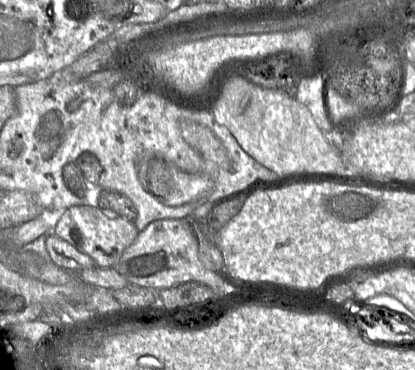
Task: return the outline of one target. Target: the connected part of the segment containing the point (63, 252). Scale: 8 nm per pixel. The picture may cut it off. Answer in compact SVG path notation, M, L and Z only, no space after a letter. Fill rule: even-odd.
M54 233L45 235L47 252L51 261L57 266L71 272L96 268L95 261L74 246L57 237Z

